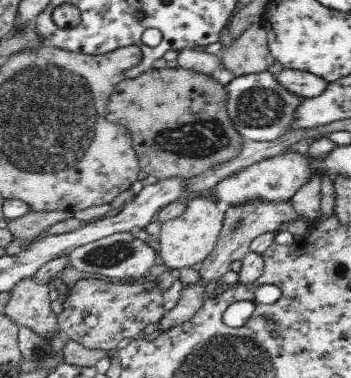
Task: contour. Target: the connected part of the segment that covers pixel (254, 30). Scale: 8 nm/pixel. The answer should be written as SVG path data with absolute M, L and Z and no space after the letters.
M260 23L248 26L230 47L219 52L225 69L236 76L266 71L275 59L268 48L267 31Z

